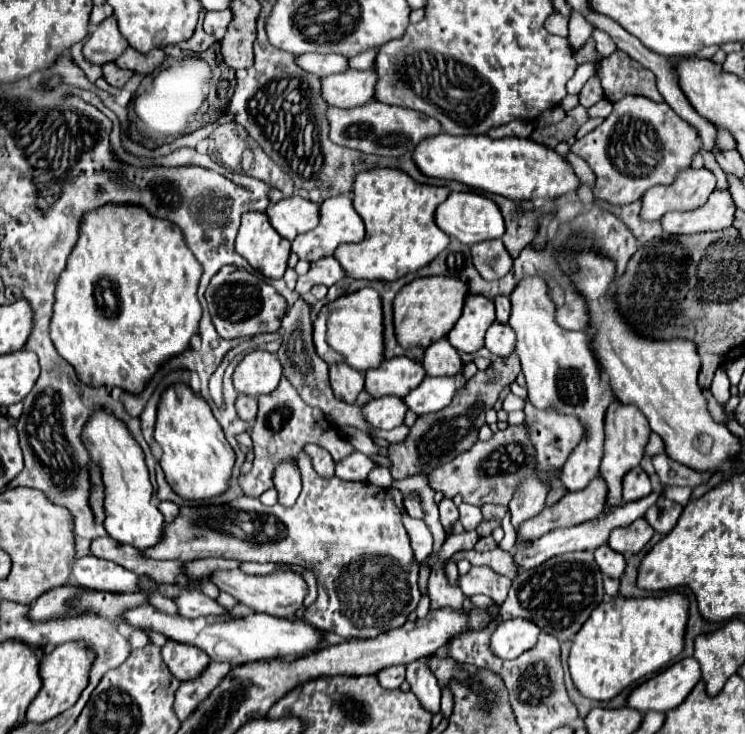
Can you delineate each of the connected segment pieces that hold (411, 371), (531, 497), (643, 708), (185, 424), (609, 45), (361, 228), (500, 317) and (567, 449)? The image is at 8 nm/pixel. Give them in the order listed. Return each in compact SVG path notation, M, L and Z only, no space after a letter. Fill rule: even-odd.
M393 357L385 359L379 367L367 371L365 391L371 397L381 397L381 395L405 397L423 379L425 371L419 361L413 361L409 357Z
M527 477L519 485L517 493L513 495L513 499L509 503L511 525L515 529L519 529L521 523L525 523L527 519L531 519L531 517L535 517L537 513L543 511L547 491L549 491L549 487L543 485L537 477Z
M691 657L681 659L657 673L655 677L637 685L627 697L627 707L639 709L641 715L647 711L667 713L685 701L685 697L691 693L699 679L699 663Z
M175 383L161 393L161 401L157 407L157 423L155 423L155 441L161 447L161 469L165 471L167 483L185 499L209 499L213 495L221 495L227 489L227 481L231 477L231 469L235 463L235 453L227 443L221 425L213 417L207 401L197 395L189 385Z
M595 29L595 31L593 31L593 41L595 41L595 51L597 51L601 57L607 57L607 55L611 55L611 51L617 49L615 43L613 43L613 39L611 39L605 31Z
M339 195L339 197L331 197L331 199L325 199L321 203L321 221L315 229L303 233L303 235L297 235L295 241L291 243L291 251L299 257L299 259L305 259L305 261L319 261L323 257L329 257L335 253L335 249L341 245L341 243L359 243L363 241L365 237L365 225L363 225L363 219L355 213L353 209L353 201L349 195Z
M497 295L497 297L493 299L493 303L495 303L495 309L497 309L497 321L499 321L499 323L507 323L509 311L511 311L511 301L509 301L509 297L507 297L507 295Z
M525 405L525 423L537 449L539 469L561 469L573 447L583 435L583 427L575 417Z

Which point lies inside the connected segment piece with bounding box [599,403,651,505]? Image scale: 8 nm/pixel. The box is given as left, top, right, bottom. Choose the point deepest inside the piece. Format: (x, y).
(626, 433)

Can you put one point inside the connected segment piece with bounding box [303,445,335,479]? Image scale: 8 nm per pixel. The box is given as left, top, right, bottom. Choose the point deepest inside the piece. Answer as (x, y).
(322, 463)

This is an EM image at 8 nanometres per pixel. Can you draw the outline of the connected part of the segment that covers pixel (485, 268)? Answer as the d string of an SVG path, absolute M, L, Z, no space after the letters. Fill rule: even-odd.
M501 239L475 243L471 247L471 257L473 257L473 265L477 267L481 277L489 279L489 281L501 279L503 275L507 275L513 265L513 259L507 253L507 249L503 247Z

